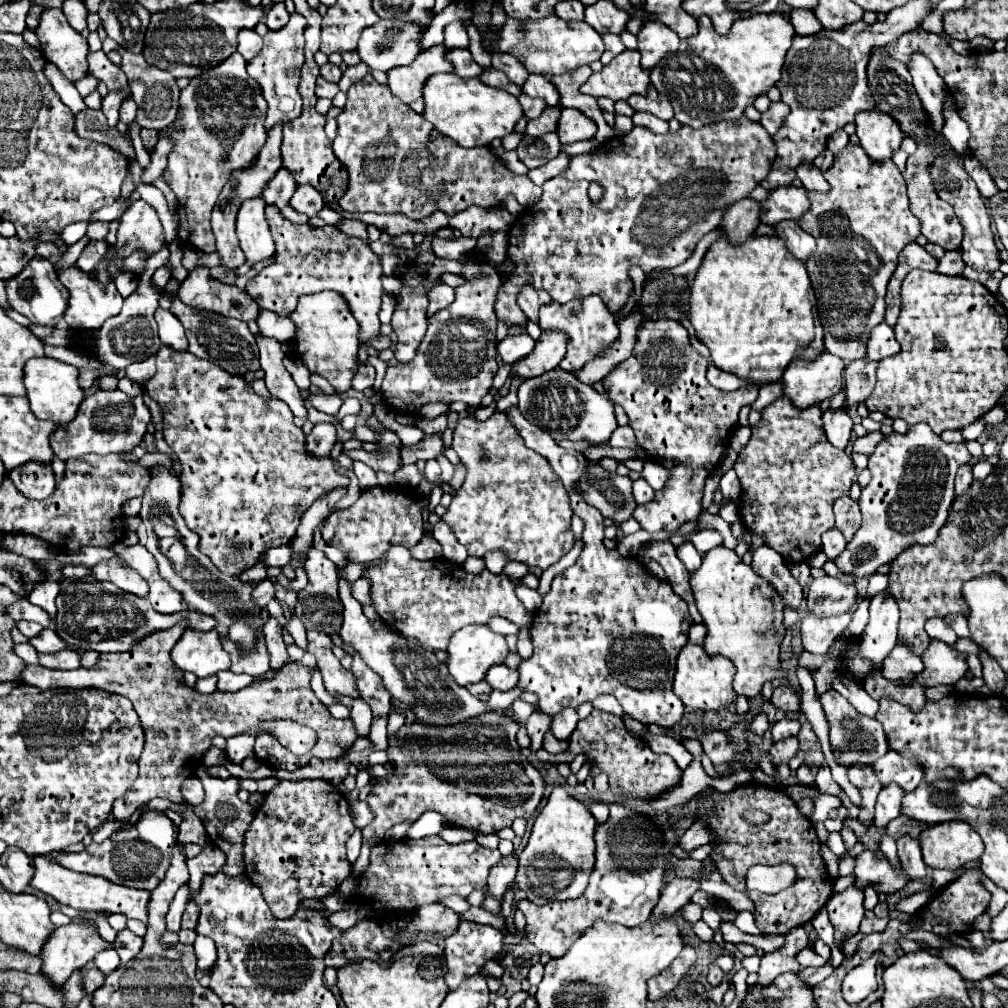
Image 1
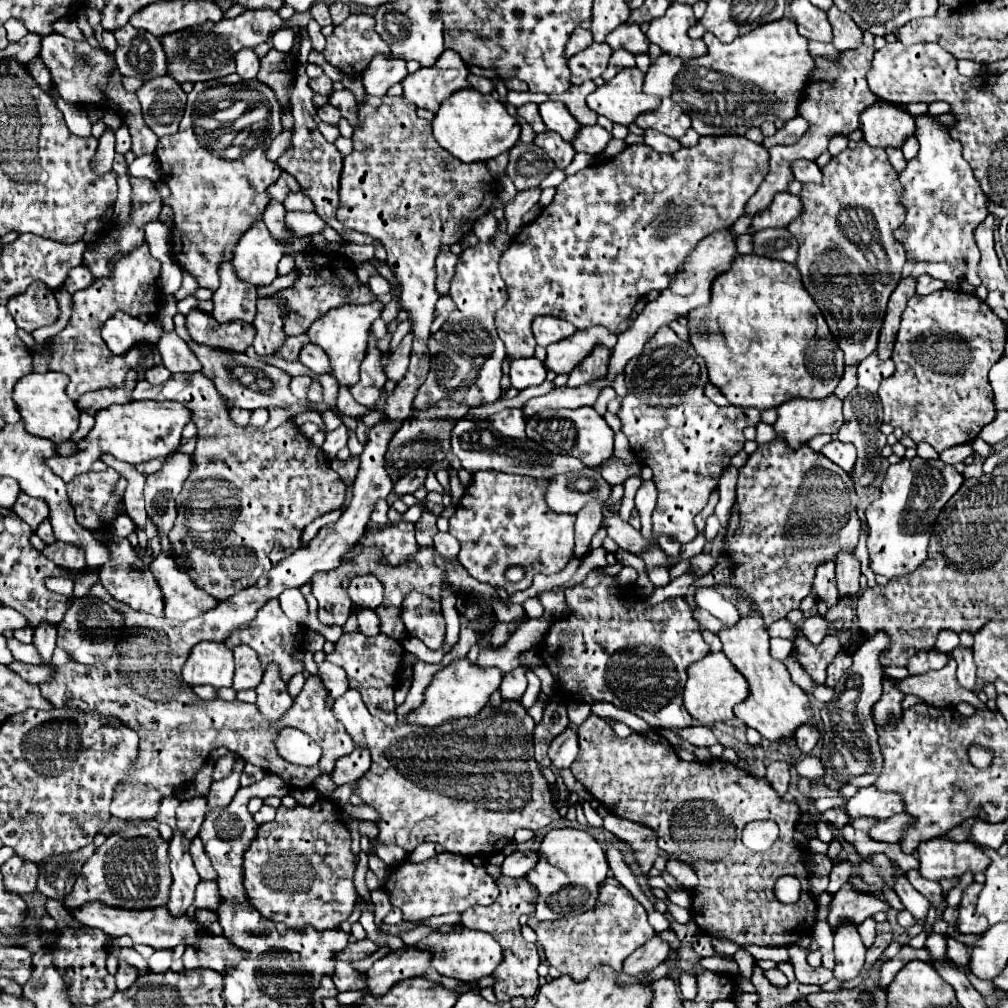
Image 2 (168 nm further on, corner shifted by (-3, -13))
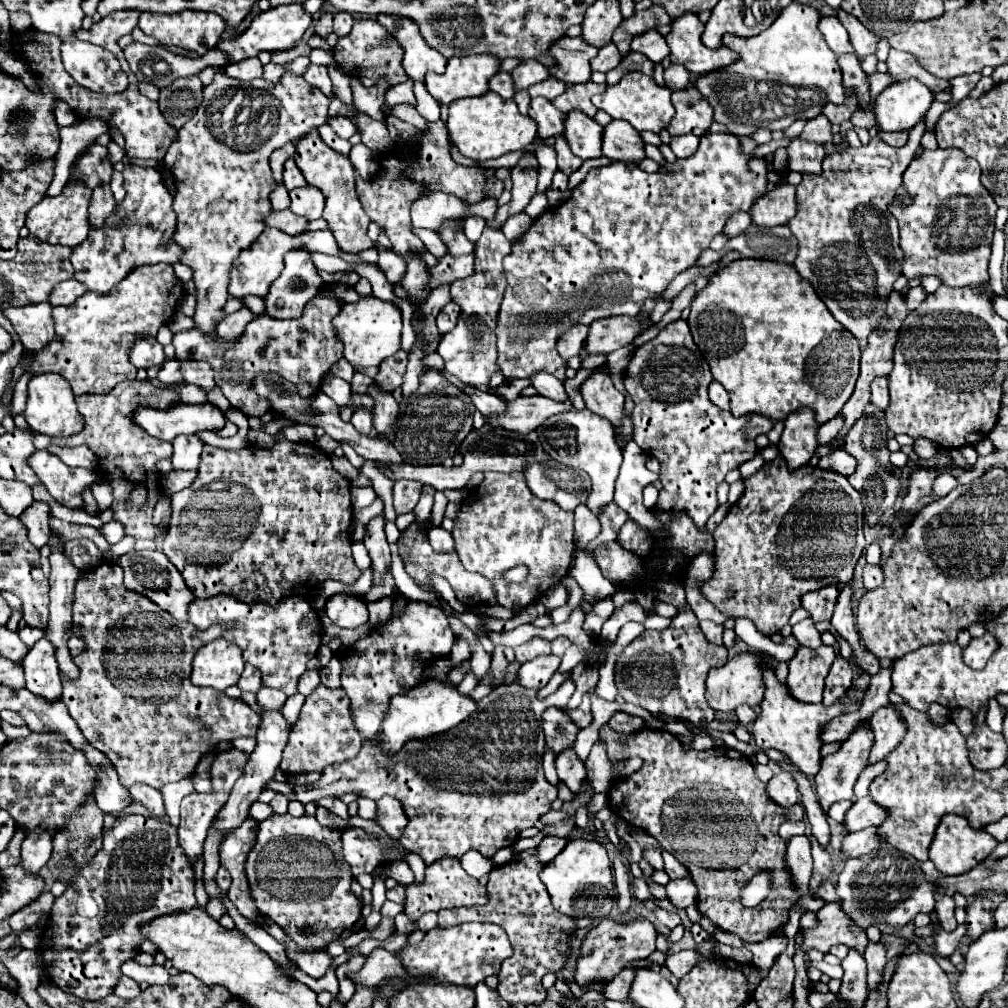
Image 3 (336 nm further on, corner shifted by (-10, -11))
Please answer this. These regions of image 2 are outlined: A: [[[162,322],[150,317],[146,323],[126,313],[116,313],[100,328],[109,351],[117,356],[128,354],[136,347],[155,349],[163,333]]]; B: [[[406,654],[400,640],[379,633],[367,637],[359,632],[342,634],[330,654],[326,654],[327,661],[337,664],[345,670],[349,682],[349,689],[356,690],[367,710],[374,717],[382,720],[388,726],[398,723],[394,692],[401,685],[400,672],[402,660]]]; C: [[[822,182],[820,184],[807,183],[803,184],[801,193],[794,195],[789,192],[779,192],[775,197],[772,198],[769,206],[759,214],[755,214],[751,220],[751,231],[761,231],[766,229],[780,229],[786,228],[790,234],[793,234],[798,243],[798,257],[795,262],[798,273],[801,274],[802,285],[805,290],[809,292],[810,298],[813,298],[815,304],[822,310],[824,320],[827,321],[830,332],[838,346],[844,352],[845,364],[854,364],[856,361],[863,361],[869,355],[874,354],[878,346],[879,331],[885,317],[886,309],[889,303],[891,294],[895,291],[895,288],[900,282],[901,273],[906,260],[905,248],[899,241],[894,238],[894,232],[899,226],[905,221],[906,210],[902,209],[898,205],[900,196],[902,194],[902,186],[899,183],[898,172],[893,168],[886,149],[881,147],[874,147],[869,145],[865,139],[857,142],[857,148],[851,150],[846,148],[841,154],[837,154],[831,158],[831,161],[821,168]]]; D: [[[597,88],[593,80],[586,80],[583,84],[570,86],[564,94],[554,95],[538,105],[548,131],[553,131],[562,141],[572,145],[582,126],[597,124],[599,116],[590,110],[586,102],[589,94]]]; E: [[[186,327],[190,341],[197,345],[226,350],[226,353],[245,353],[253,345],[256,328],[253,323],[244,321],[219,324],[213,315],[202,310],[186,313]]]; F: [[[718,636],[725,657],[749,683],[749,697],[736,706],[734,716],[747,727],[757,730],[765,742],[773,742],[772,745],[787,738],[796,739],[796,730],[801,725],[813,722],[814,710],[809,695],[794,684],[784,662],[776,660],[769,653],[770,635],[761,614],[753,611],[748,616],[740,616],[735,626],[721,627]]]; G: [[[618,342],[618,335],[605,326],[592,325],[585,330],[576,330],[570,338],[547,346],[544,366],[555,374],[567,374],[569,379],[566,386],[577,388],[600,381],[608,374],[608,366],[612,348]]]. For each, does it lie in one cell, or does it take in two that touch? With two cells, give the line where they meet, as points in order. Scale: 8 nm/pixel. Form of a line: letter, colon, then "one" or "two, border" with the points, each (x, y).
A: one
B: one
C: two, border (799, 195), (800, 212), (786, 227)
D: two, border (552, 98), (558, 100), (582, 125)
E: one
F: one
G: two, border (611, 350), (603, 345), (597, 346), (567, 374)

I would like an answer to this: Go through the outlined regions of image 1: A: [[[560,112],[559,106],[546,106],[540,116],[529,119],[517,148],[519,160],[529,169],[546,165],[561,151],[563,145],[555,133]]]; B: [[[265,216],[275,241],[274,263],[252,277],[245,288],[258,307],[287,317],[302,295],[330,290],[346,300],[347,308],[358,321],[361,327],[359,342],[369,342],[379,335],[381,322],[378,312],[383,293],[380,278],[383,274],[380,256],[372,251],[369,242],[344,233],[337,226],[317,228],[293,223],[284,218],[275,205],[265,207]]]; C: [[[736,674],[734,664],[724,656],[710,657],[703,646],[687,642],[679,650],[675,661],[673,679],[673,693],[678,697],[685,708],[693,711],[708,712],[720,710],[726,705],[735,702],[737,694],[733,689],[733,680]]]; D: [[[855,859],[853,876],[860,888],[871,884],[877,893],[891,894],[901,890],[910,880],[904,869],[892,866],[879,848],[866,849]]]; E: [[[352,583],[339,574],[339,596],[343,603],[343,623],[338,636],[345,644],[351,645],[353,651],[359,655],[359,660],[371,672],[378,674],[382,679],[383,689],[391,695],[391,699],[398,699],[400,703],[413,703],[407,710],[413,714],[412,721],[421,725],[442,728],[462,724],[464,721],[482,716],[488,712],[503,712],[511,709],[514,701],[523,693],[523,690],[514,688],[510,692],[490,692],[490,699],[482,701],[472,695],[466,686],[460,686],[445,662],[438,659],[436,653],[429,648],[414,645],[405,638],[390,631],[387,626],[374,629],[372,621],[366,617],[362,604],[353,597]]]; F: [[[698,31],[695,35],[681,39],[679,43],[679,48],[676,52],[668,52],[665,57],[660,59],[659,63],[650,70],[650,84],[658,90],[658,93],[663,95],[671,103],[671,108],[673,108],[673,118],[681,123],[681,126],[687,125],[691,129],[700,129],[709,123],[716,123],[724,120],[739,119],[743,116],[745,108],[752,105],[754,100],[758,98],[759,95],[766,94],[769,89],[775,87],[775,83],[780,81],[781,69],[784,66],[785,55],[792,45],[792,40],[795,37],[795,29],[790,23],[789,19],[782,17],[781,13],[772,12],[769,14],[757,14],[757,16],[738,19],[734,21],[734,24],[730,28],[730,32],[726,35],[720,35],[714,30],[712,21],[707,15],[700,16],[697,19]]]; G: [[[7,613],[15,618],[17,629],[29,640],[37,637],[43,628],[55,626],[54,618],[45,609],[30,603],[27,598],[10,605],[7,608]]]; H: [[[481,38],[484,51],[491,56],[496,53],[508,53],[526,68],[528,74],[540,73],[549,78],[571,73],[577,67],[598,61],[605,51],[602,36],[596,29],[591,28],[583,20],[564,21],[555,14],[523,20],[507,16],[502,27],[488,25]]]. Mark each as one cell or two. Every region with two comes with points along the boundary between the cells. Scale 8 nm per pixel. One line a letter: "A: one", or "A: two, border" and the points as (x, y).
A: two, border (554, 132), (546, 132), (539, 136), (525, 134)
B: one
C: one
D: one
E: one
F: one
G: two, border (17, 622), (22, 619), (35, 621), (42, 628)
H: one

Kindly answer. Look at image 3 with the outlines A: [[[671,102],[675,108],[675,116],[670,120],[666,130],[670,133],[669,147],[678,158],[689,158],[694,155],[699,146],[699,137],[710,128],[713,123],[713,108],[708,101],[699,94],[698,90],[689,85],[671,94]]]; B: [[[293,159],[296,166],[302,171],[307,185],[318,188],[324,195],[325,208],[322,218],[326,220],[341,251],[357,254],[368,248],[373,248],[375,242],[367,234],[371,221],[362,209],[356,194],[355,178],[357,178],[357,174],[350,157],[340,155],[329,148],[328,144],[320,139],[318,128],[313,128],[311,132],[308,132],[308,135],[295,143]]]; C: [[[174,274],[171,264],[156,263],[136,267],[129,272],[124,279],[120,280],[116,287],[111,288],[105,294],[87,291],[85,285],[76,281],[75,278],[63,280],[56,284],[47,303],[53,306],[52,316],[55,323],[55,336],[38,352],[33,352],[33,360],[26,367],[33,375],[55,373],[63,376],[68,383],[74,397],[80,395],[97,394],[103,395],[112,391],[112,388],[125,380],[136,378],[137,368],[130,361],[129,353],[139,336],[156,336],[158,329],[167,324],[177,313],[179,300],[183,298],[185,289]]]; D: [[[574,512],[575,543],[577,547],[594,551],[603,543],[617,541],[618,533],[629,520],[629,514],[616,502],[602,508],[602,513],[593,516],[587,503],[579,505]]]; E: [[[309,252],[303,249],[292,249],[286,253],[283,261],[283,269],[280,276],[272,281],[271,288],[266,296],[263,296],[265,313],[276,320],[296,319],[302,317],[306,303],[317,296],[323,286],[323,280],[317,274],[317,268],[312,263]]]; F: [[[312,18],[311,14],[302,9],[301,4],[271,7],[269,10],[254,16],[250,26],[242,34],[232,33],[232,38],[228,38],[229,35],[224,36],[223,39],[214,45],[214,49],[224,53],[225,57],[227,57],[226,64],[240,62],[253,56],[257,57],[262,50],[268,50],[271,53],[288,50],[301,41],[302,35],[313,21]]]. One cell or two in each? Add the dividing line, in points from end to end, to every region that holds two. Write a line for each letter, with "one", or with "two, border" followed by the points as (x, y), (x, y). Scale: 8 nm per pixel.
A: two, border (699, 136), (685, 133), (671, 137)
B: one
C: two, border (86, 290), (71, 304), (53, 307)
D: two, border (597, 517), (600, 530), (585, 548)
E: one
F: one

